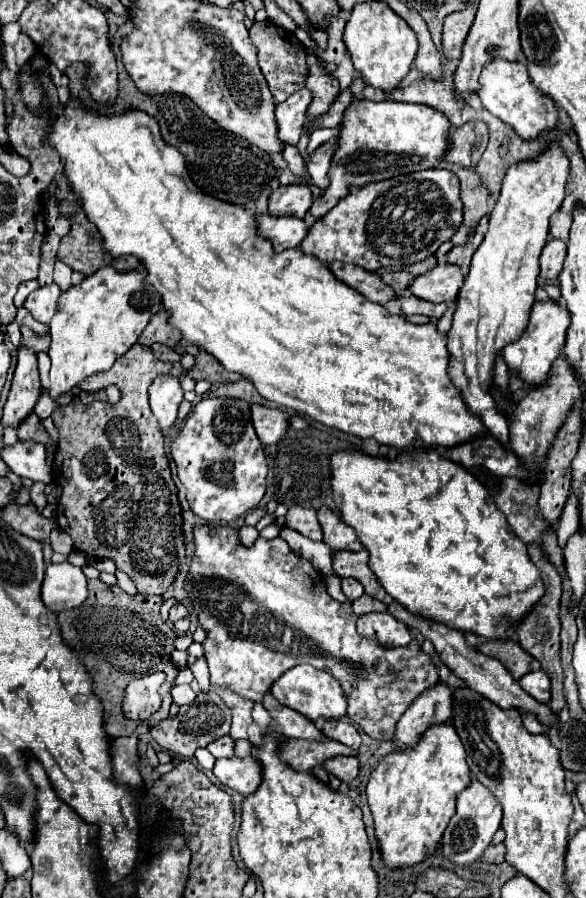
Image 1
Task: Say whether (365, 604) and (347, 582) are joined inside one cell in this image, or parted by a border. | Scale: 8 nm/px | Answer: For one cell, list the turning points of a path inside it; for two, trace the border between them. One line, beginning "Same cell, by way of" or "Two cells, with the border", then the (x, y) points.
Two cells, with the border (351, 602), (355, 601), (356, 599), (359, 599), (360, 597), (362, 597), (362, 595), (365, 594)

